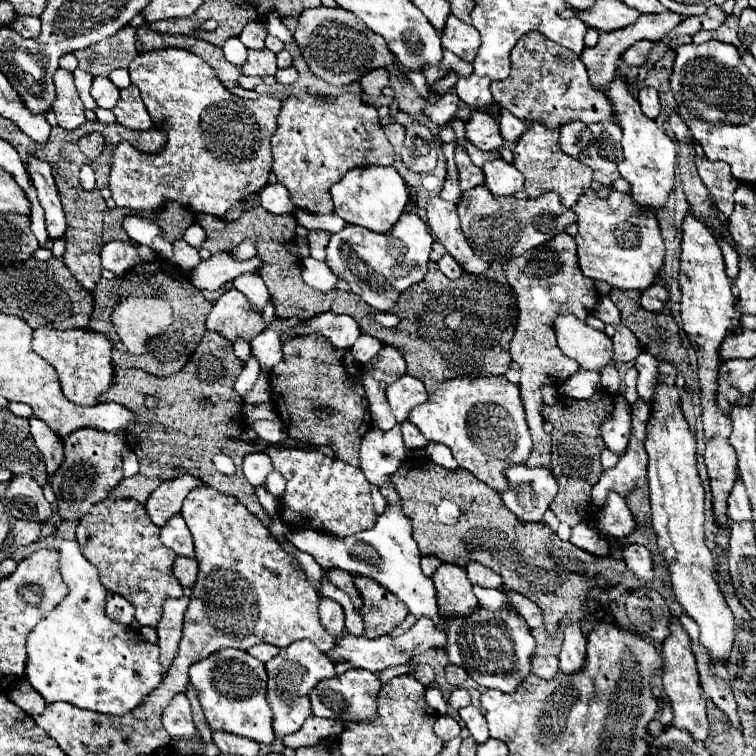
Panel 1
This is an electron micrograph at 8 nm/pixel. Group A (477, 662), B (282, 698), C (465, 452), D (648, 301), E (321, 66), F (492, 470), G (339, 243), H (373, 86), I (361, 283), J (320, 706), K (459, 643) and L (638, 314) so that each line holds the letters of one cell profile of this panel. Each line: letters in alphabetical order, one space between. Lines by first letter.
A K
B
C F
D
E
G I
H
J
L

